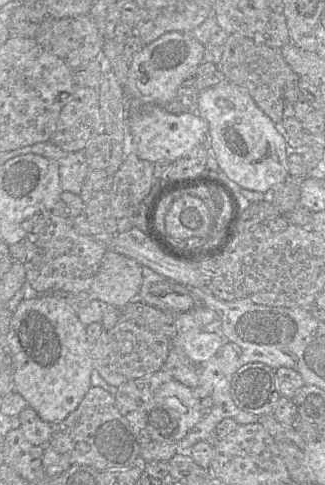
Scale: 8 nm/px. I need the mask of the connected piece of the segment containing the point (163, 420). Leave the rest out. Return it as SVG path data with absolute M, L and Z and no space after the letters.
M164 370L120 385L114 396L119 412L128 421L140 445L151 442L179 443L204 416L201 399L194 397L191 388Z

